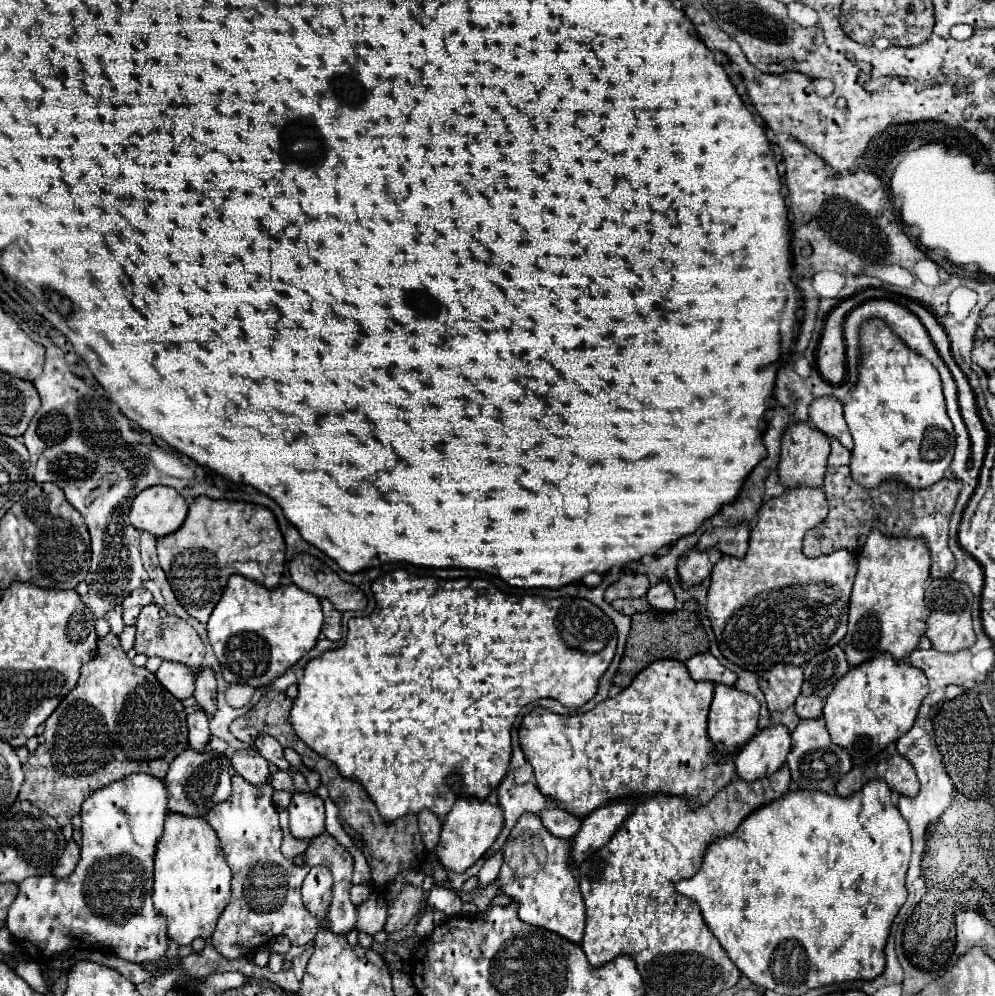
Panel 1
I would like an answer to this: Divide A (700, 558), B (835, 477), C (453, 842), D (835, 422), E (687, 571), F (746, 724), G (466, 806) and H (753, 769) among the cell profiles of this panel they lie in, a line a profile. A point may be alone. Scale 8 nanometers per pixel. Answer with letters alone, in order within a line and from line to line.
A E
B
C G
D
F
H

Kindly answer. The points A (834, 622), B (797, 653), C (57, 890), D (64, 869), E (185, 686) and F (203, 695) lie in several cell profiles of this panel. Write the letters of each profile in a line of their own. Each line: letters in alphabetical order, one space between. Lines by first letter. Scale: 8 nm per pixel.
A B
C
D
E
F

